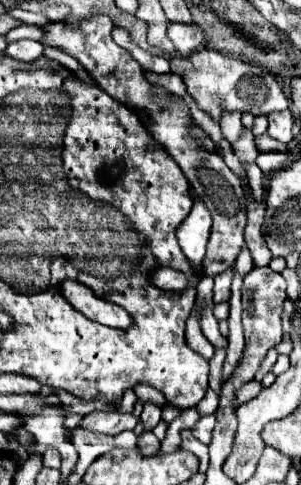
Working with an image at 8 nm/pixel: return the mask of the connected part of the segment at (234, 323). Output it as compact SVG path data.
M235 272L233 284L231 284L231 314L227 318L229 322L229 346L227 346L227 356L225 356L225 364L223 364L223 382L233 374L233 370L239 366L241 358L243 358L243 351L245 348L245 339L243 328L241 328L241 284L243 278Z

